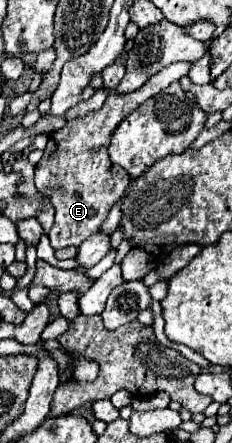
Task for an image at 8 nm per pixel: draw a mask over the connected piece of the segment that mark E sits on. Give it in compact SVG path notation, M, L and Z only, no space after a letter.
M174 62L168 64L164 70L148 78L148 82L134 92L128 94L116 94L108 92L108 98L104 106L96 112L90 112L84 118L66 122L64 128L50 134L48 146L44 150L42 160L36 166L36 188L42 194L48 194L50 204L56 210L54 226L50 228L50 242L52 248L68 248L68 246L80 246L86 238L96 234L106 220L110 208L124 196L130 176L124 168L116 166L108 158L108 142L112 130L142 102L164 90L170 82L176 82L180 76L188 74L194 62Z

